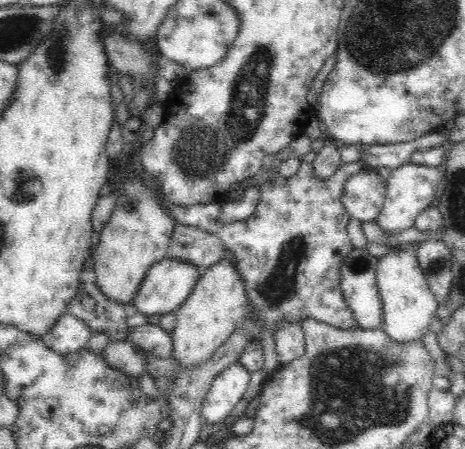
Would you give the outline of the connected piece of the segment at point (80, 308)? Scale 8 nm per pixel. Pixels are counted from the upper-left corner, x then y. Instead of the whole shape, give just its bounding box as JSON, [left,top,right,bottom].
[66,270,131,342]

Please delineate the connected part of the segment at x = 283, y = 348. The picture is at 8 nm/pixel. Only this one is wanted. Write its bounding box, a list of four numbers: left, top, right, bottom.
[272,322,306,365]

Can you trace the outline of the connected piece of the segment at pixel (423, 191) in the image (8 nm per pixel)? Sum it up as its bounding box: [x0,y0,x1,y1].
[374,163,440,236]

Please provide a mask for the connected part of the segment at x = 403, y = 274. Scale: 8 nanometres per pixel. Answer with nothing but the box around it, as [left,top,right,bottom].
[376,248,439,343]

